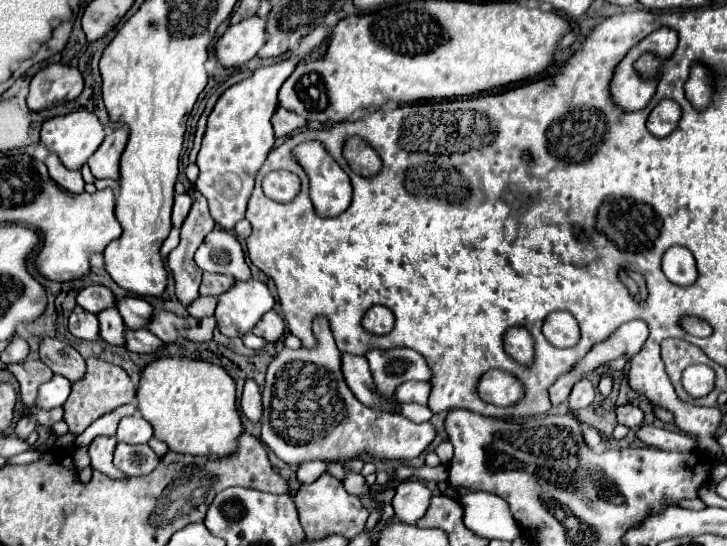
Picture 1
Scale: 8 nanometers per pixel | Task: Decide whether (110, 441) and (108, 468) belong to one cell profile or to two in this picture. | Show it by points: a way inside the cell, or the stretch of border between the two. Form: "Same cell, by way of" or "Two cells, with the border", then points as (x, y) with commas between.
Same cell, by way of (106, 466)

